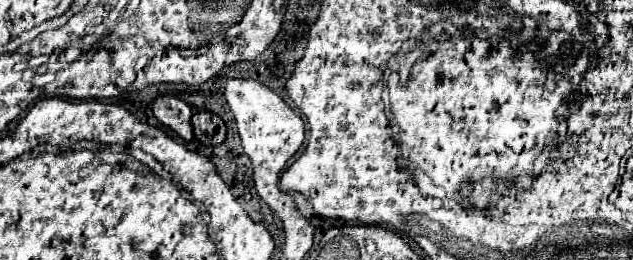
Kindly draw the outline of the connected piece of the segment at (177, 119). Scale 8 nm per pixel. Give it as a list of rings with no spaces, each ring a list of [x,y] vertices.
[[[157,96],[153,100],[153,114],[161,124],[175,130],[181,138],[185,140],[193,138],[193,128],[191,128],[193,108],[187,102],[175,96]]]

